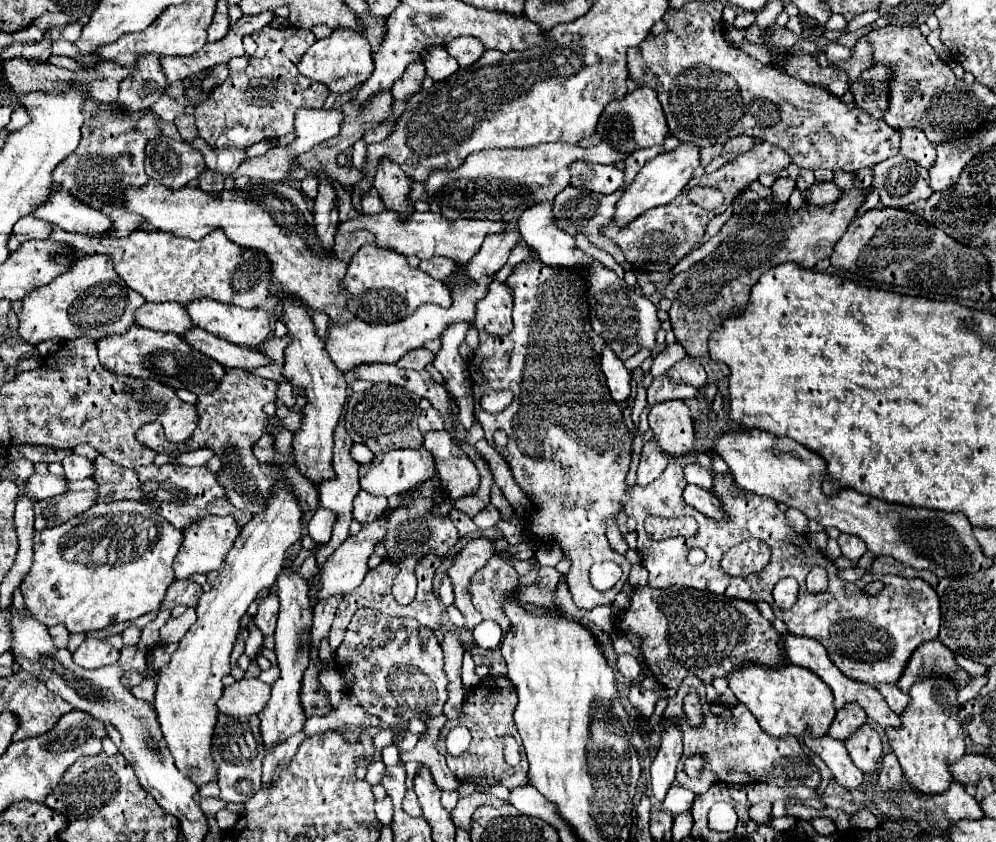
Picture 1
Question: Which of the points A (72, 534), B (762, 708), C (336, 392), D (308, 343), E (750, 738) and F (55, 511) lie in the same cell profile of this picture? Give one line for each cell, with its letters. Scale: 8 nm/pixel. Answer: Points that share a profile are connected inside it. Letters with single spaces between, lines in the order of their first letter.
A
B
C D
E
F

